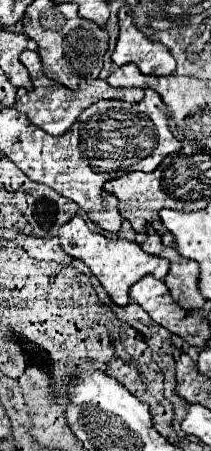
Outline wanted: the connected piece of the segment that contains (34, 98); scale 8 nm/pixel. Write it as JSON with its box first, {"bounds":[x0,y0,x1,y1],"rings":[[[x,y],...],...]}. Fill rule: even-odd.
{"bounds":[16,50,144,136],"rings":[[[24,50],[24,52],[20,54],[20,62],[28,68],[34,88],[32,88],[32,90],[18,88],[18,94],[16,94],[16,110],[20,110],[22,114],[26,114],[32,124],[36,124],[38,128],[42,128],[44,132],[48,132],[48,134],[52,134],[52,136],[60,136],[60,134],[64,134],[66,130],[70,130],[70,126],[76,122],[78,114],[84,112],[84,110],[86,110],[90,104],[94,104],[96,100],[108,98],[108,100],[140,102],[140,100],[144,98],[144,90],[142,90],[142,88],[112,88],[112,86],[110,86],[108,82],[104,82],[104,80],[84,80],[76,90],[68,90],[68,88],[64,88],[62,84],[52,82],[50,78],[44,76],[40,56],[38,56],[36,52],[30,52],[30,50]]]}

